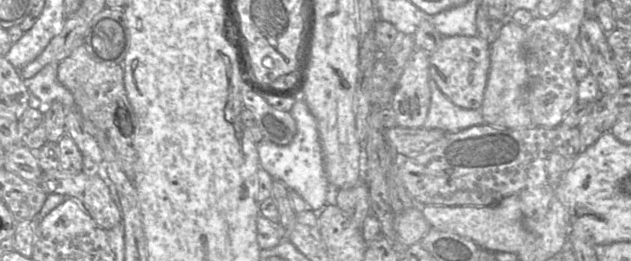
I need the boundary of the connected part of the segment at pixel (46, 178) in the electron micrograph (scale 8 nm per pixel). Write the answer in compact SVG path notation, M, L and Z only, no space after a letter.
M49 169L42 172L39 185L46 194L61 194L80 201L95 222L106 231L122 222L121 210L113 200L107 182L98 174L90 176L82 171L71 173L62 169Z

